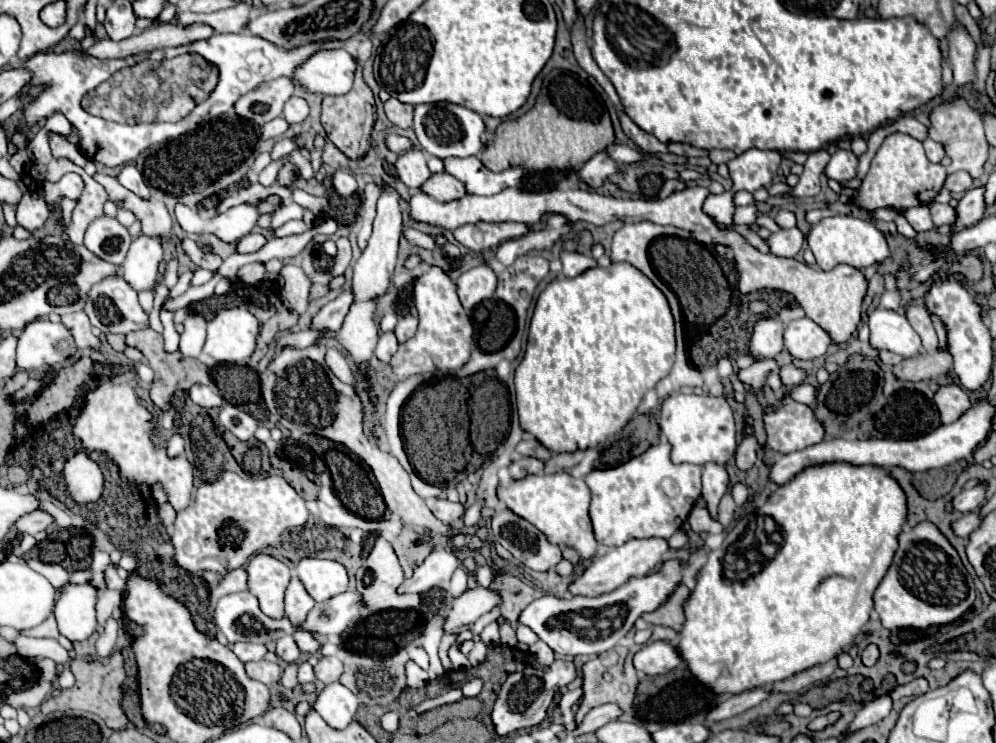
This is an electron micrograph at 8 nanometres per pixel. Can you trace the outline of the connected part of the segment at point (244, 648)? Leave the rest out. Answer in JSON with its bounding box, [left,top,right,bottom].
[232,643,266,663]

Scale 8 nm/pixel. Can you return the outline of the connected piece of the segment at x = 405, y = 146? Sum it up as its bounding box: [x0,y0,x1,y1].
[384,135,414,153]

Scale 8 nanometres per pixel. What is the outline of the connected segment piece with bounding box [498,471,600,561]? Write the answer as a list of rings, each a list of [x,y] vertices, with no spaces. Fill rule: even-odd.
[[[564,471],[554,475],[528,475],[520,481],[514,481],[510,487],[498,487],[498,497],[516,515],[524,517],[534,527],[538,527],[550,543],[558,547],[576,549],[582,561],[592,561],[598,553],[600,543],[594,537],[592,521],[588,515],[590,489],[582,479],[576,479]]]

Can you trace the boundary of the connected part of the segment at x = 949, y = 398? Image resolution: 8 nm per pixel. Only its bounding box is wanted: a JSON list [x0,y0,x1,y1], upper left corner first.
[934,383,970,423]

